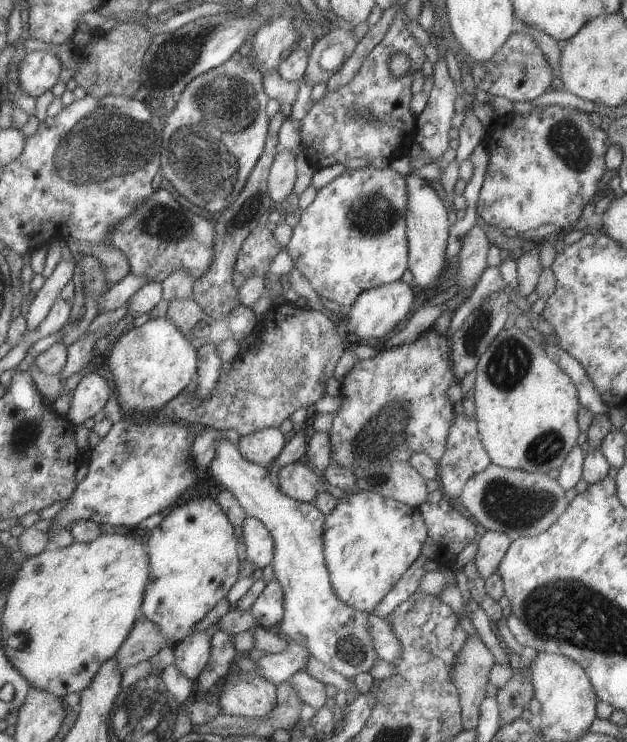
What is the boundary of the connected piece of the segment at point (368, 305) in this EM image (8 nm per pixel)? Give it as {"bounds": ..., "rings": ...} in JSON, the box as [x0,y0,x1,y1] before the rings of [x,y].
{"bounds":[345,281,413,340],"rings":[[[393,281],[389,284],[379,285],[360,292],[345,316],[347,330],[353,336],[357,336],[359,340],[383,338],[387,332],[391,332],[409,314],[409,308],[411,308],[411,303],[413,302],[411,287],[412,284]]]}

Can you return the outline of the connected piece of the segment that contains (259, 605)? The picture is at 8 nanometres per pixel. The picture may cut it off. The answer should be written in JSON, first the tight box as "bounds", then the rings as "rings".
{"bounds":[249,581,283,629],"rings":[[[269,581],[263,590],[255,597],[249,612],[252,614],[254,624],[268,629],[282,619],[283,591],[280,584]]]}

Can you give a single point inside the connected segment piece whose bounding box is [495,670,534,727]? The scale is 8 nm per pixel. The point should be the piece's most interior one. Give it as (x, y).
(514, 696)

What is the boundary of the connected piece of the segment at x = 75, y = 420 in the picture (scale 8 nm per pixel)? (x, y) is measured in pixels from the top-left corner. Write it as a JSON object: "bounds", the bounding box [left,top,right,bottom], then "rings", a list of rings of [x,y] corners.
{"bounds":[65,369,109,426],"rings":[[[88,369],[71,390],[71,401],[65,418],[73,426],[93,418],[102,410],[109,396],[109,386],[102,376]]]}

